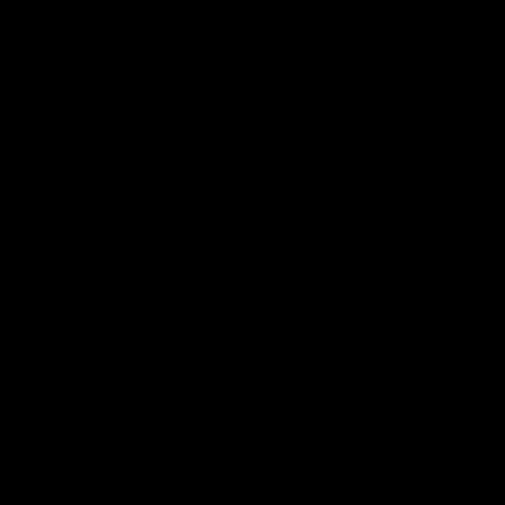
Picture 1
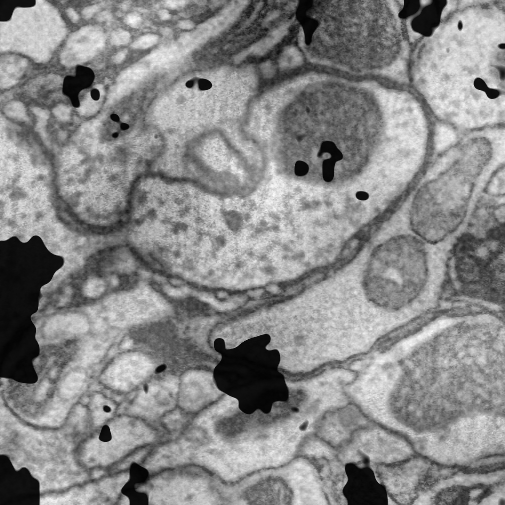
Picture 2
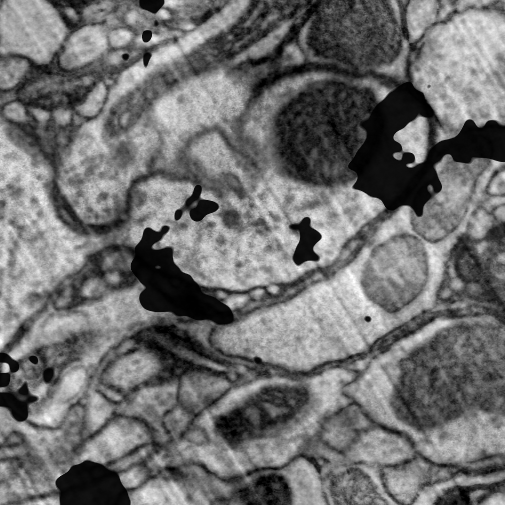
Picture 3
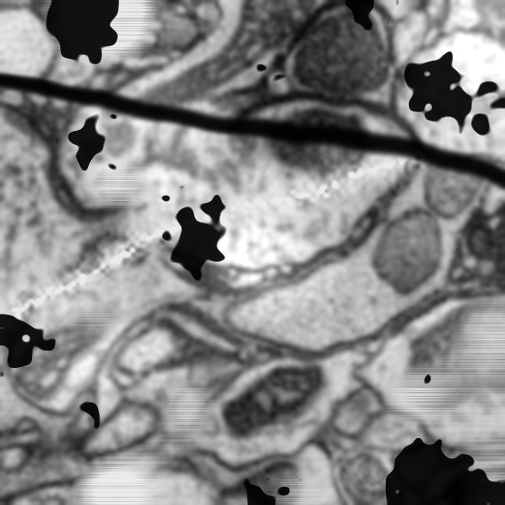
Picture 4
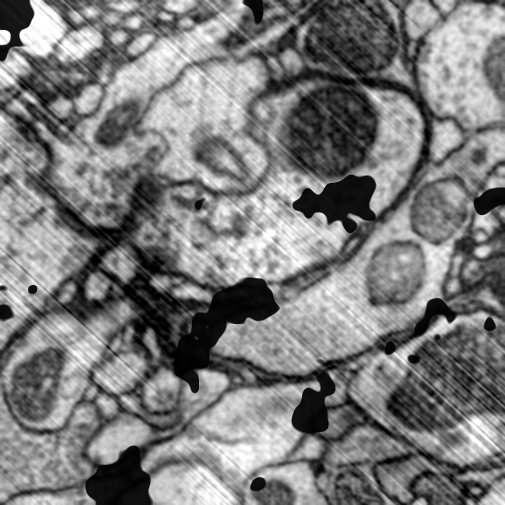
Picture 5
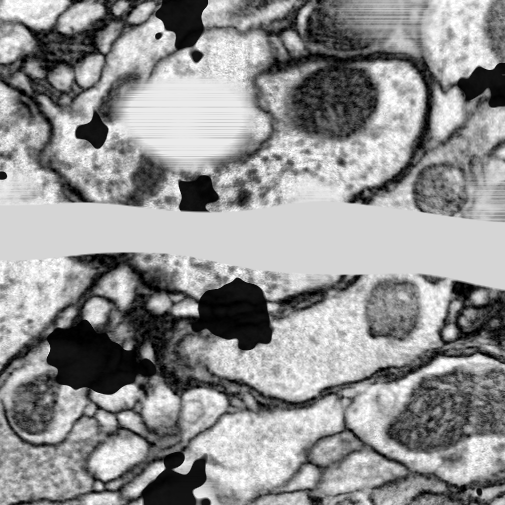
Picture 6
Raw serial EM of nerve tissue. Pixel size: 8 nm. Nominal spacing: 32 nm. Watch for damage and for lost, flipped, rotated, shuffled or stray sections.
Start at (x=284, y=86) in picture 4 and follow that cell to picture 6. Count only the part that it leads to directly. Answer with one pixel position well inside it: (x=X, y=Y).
(x=290, y=37)

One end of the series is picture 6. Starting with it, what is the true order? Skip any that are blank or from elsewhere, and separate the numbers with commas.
6, 5, 2, 3, 4

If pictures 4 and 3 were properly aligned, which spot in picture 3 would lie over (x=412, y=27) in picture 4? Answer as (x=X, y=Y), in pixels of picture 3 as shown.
(x=425, y=4)

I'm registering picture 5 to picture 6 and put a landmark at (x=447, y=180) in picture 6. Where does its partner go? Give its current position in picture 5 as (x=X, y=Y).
(x=446, y=196)

